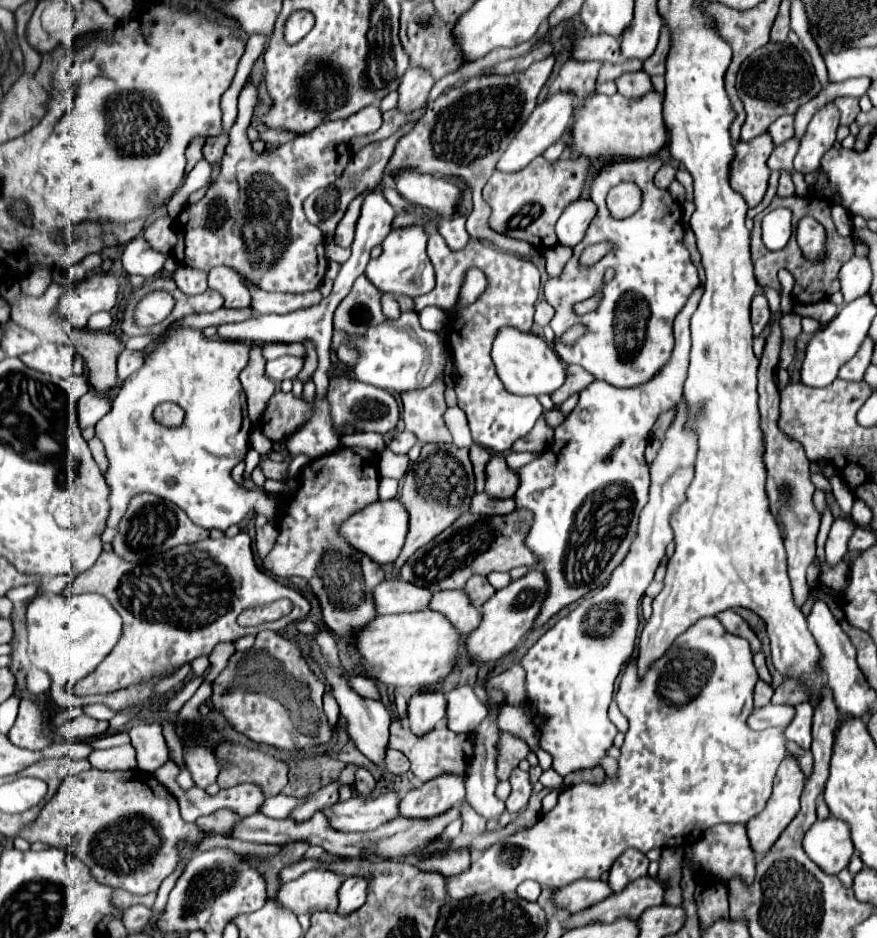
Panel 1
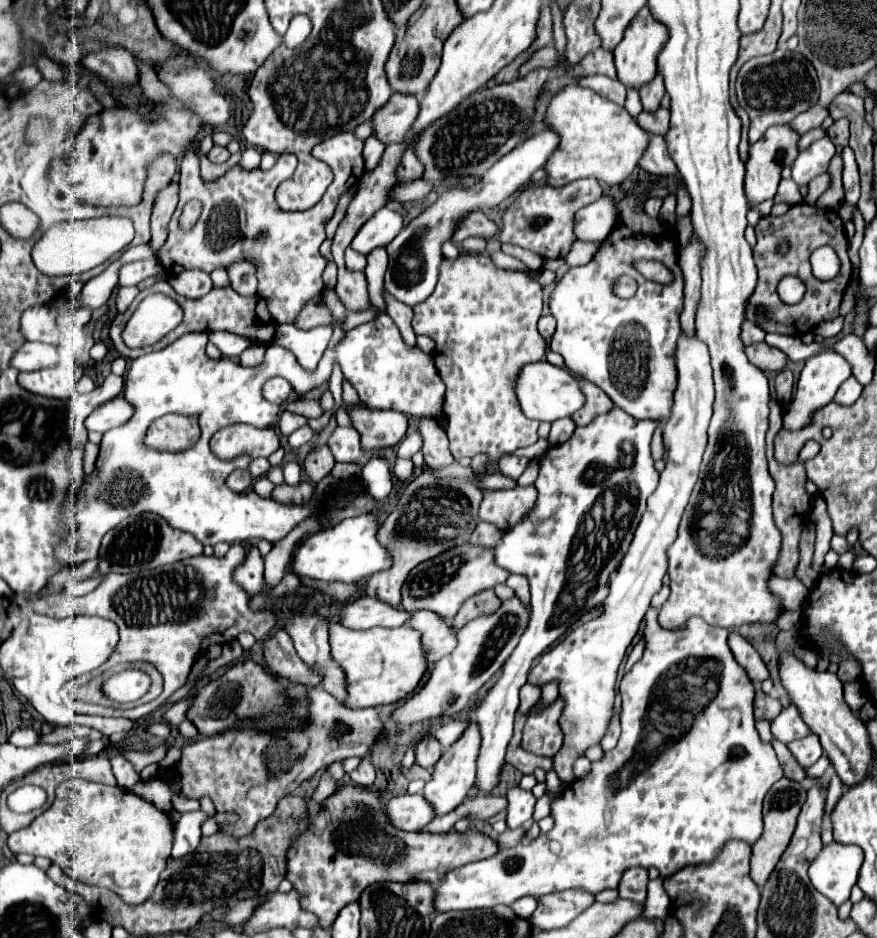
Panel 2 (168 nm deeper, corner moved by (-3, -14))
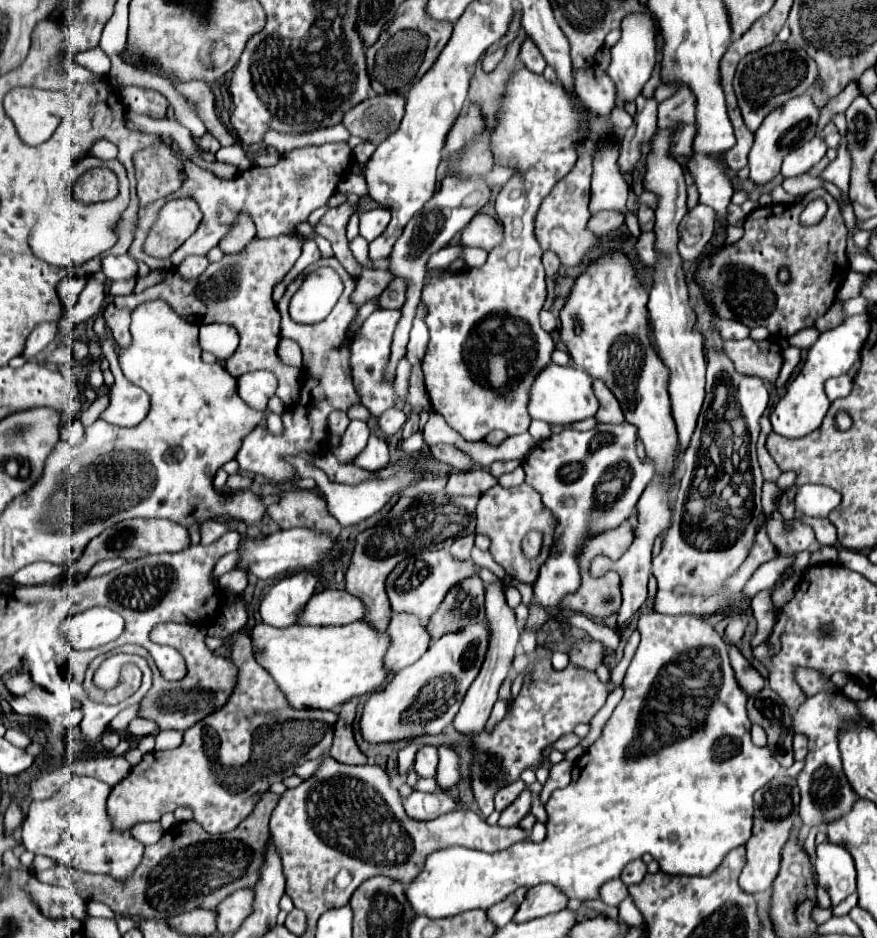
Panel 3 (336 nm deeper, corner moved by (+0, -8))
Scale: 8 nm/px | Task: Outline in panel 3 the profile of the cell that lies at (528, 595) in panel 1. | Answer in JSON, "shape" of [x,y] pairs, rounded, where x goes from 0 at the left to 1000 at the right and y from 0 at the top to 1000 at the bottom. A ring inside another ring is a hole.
{"shape":[[[554,664],[534,666],[525,675],[513,675],[495,683],[486,698],[472,709],[454,715],[431,737],[422,741],[410,762],[410,781],[422,794],[470,790],[481,784],[502,784],[520,764],[527,745],[543,724],[556,690]]]}

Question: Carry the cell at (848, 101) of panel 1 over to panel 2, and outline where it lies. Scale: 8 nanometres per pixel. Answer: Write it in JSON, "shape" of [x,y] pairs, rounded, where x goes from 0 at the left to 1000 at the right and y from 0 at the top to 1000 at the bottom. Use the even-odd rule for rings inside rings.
{"shape":[[[954,127],[954,129],[950,129],[950,133],[945,135],[945,140],[943,140],[943,144],[950,148],[950,152],[952,155],[966,155],[968,152],[968,127]]]}

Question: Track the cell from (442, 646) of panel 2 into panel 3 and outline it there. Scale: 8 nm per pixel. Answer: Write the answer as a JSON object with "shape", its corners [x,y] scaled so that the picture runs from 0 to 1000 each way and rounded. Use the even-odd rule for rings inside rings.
{"shape":[[[447,656],[440,675],[445,681],[445,692],[440,694],[438,709],[445,717],[452,717],[472,705],[477,705],[490,690],[490,677],[483,666],[472,656]]]}

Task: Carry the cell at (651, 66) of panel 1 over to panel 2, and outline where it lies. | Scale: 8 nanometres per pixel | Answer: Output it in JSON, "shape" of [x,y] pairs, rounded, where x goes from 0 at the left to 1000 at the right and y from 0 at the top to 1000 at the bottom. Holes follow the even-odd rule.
{"shape":[[[749,78],[749,82],[745,82],[740,88],[735,88],[735,93],[729,93],[729,101],[731,101],[731,110],[738,118],[747,118],[754,103],[758,101],[758,93],[756,93],[756,84],[754,78]]]}

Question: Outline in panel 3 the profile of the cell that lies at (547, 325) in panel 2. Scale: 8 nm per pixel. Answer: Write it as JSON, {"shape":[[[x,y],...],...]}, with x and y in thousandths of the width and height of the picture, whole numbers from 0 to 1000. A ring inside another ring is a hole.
{"shape":[[[618,329],[616,333],[616,345],[623,354],[629,355],[636,349],[636,340],[628,332]]]}

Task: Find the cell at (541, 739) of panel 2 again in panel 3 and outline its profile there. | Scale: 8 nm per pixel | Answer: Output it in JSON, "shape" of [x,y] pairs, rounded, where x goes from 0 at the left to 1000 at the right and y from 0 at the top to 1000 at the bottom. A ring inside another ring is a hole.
{"shape":[[[611,690],[607,696],[591,694],[584,705],[584,713],[591,720],[597,720],[593,741],[584,747],[579,760],[563,773],[561,779],[550,777],[550,781],[536,786],[540,801],[536,816],[536,839],[552,871],[563,865],[563,848],[568,841],[591,833],[595,822],[618,816],[623,796],[632,794],[659,771],[670,771],[691,749],[693,735],[680,722],[680,717],[664,717],[664,713],[655,713],[655,709],[634,715],[627,700],[629,694],[625,690]]]}

